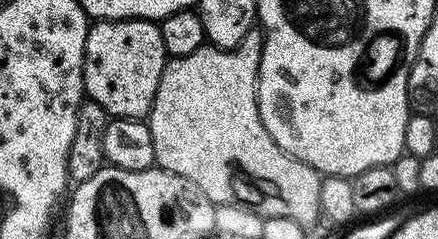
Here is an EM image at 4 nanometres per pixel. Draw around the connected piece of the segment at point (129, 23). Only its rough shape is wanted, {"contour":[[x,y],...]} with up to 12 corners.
{"contour":[[93,21],[84,93],[147,119],[168,59],[157,23]]}

